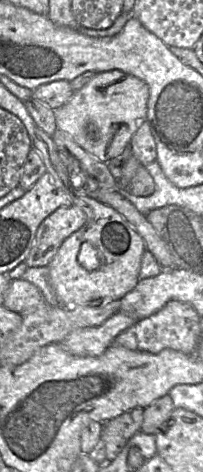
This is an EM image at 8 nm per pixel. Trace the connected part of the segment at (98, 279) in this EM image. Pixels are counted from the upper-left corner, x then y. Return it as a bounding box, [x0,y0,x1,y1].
[31,128,146,308]

